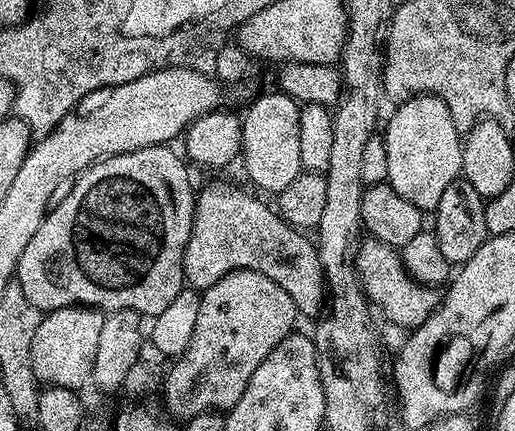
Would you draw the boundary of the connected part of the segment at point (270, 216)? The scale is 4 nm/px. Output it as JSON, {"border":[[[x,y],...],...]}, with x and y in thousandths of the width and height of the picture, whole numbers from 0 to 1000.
{"border":[[[410,427],[404,436],[386,436],[379,459],[379,503],[371,527],[371,550],[359,571],[355,592],[355,645],[373,671],[392,673],[414,664],[447,631],[460,626],[491,626],[499,636],[515,636],[515,645],[530,645],[561,691],[569,691],[575,726],[583,735],[621,731],[631,705],[631,652],[627,619],[619,606],[617,573],[602,545],[557,520],[542,501],[532,480],[526,483],[501,452],[485,455],[480,445],[456,445],[449,427]]]}

